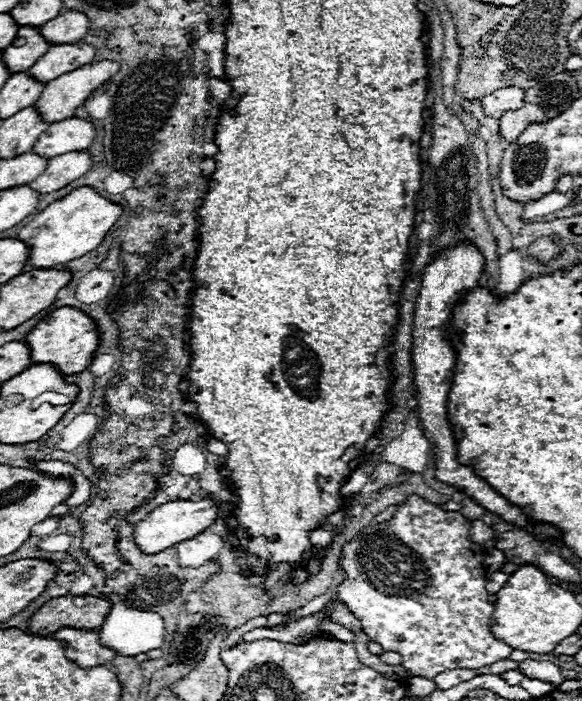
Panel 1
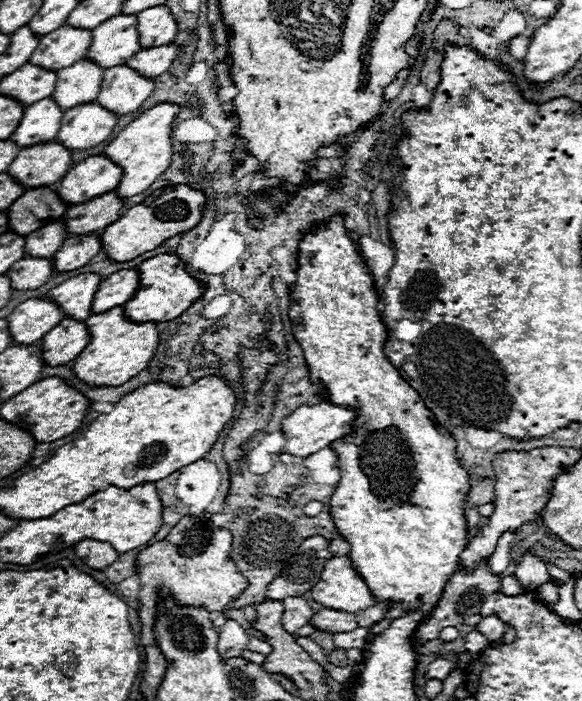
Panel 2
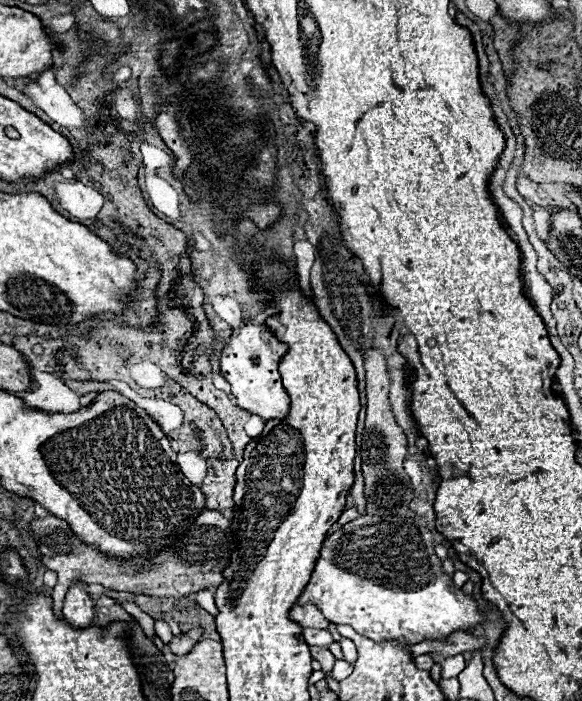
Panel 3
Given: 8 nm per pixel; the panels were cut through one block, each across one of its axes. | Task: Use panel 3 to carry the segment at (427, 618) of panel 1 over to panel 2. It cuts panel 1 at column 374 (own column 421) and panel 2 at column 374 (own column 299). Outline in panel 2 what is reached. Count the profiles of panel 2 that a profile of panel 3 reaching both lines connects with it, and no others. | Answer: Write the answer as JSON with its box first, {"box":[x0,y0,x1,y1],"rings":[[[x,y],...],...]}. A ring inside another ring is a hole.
{"box":[312,556,376,612],"rings":[[[334,556],[324,564],[318,584],[312,588],[312,598],[324,608],[360,612],[374,606],[376,600],[362,576],[354,570],[348,556]]]}

